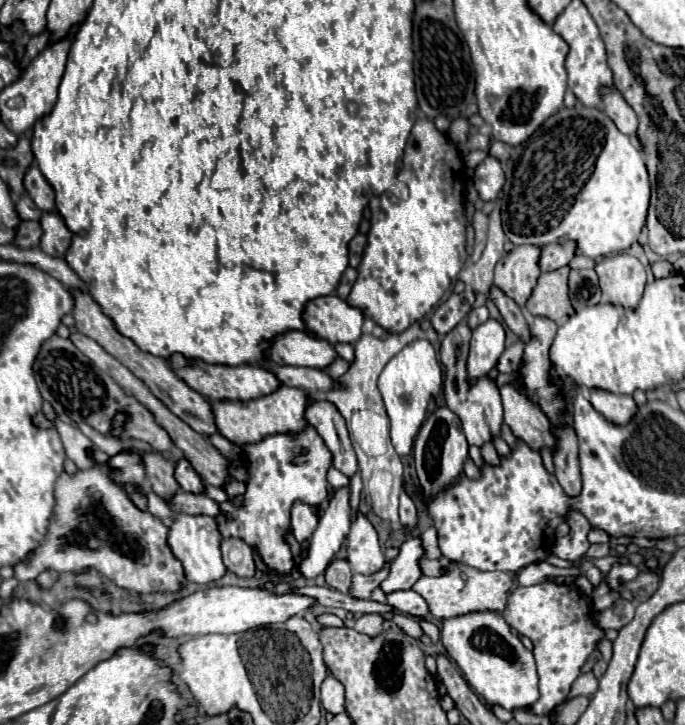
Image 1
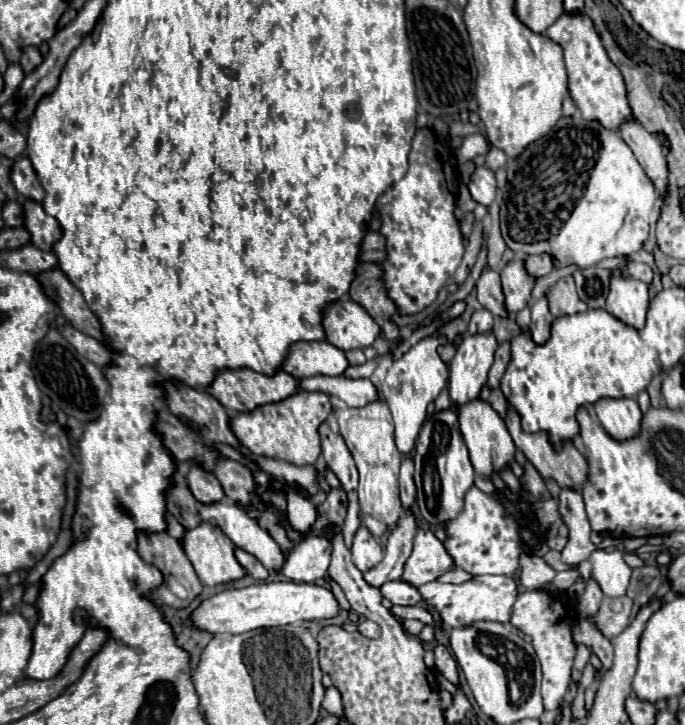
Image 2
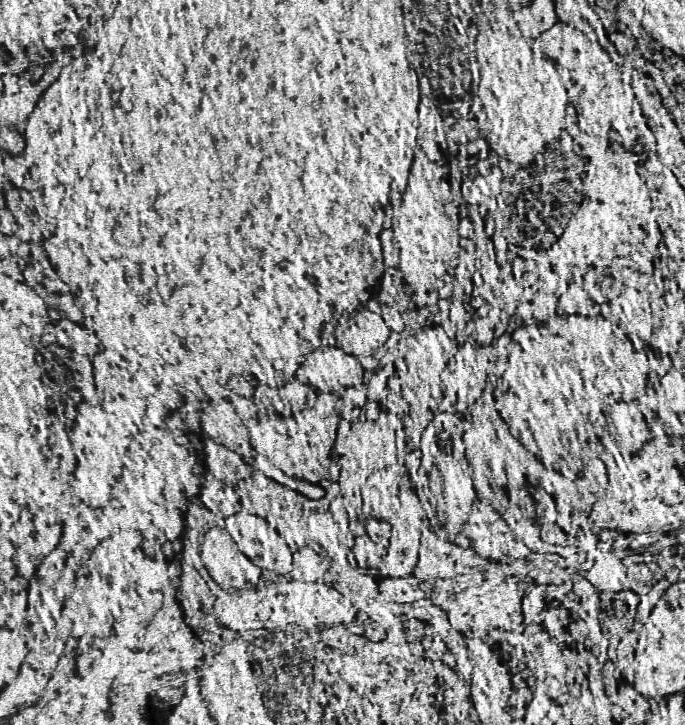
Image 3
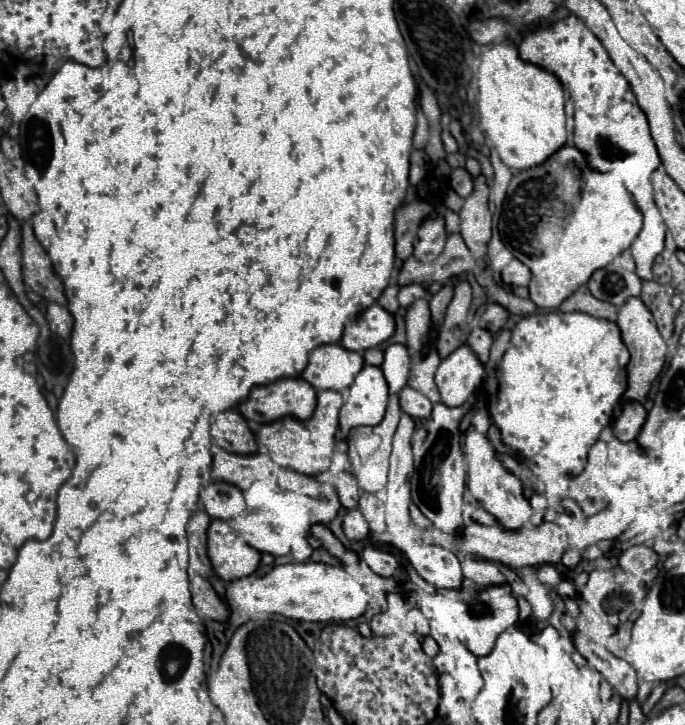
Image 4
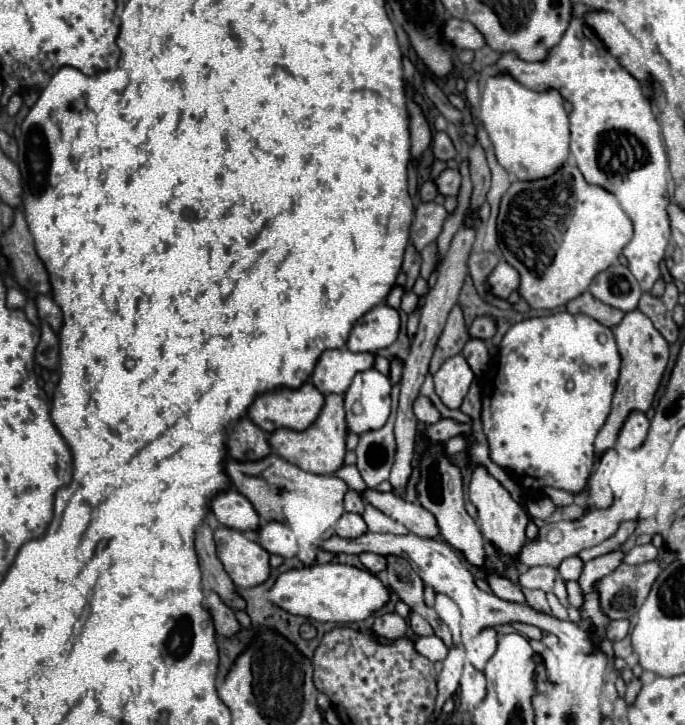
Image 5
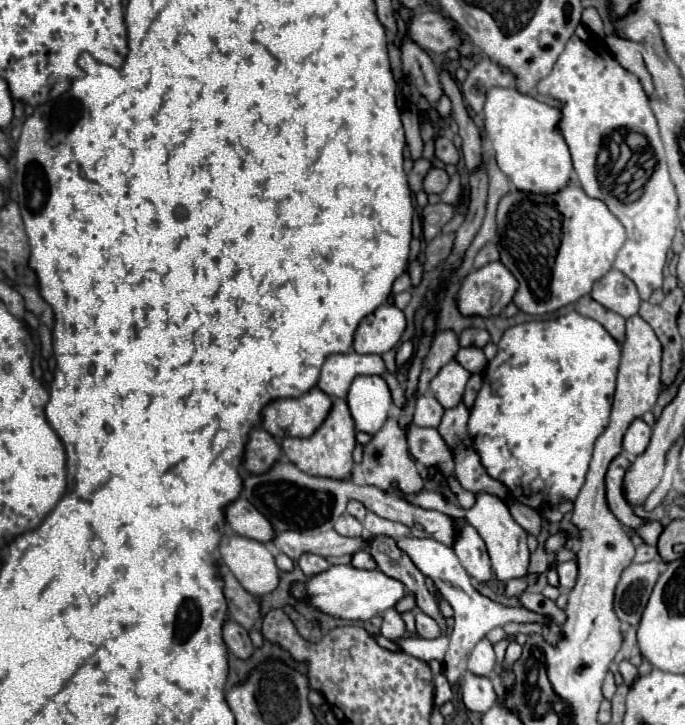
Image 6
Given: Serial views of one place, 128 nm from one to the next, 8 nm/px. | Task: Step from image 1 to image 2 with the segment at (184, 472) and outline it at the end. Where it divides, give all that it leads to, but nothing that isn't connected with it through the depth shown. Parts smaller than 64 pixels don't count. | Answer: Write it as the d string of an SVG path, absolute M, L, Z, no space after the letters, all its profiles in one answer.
M192 464L186 480L188 480L188 488L190 488L192 496L198 502L212 504L212 502L224 500L224 492L220 488L220 482L216 480L216 476L212 472L206 472L204 468Z

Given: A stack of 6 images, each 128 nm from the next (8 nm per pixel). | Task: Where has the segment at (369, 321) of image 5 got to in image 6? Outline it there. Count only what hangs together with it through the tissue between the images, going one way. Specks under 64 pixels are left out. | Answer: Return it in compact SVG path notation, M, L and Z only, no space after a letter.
M382 304L358 324L352 348L364 354L384 354L400 342L404 328L406 318L402 310L392 304Z

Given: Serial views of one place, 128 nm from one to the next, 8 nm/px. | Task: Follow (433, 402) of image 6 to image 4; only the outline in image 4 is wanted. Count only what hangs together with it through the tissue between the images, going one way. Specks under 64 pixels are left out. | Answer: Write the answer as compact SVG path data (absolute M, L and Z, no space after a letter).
M410 386L402 388L400 394L398 394L398 398L400 398L400 408L402 408L408 416L412 416L412 418L426 420L426 418L430 416L430 412L432 412L432 402L430 402L424 394L416 392L416 390L410 388Z

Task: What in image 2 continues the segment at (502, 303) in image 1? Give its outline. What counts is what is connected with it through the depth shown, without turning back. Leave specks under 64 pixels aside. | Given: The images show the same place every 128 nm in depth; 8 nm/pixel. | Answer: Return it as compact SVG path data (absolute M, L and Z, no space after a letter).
M486 266L478 284L476 284L476 290L478 290L478 302L484 308L488 308L496 316L502 316L502 318L508 316L508 310L504 308L504 292L500 286L500 274L498 272L494 272Z

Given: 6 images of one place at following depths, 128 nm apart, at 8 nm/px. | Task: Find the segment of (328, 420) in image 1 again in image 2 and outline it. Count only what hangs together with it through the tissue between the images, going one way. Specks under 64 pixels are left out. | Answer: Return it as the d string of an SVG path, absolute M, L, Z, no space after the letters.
M324 422L318 428L320 432L320 442L322 442L322 456L328 464L328 468L338 476L338 480L342 482L342 488L354 490L358 486L358 470L354 466L352 454L348 452L344 438L336 432L332 432L330 424Z

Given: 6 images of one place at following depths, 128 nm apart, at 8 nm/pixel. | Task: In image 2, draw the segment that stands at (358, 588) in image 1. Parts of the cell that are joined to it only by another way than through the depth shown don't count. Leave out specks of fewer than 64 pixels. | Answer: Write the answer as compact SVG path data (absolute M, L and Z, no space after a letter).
M406 510L404 516L398 520L398 526L390 532L390 538L384 550L384 560L372 570L364 572L364 580L370 586L380 588L382 584L390 580L398 580L402 576L404 562L412 552L414 534L416 534L416 522L414 522L412 512Z

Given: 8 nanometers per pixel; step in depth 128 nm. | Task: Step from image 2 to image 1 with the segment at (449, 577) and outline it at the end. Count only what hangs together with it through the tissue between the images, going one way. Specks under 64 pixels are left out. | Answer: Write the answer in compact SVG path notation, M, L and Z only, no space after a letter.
M420 560L420 570L424 576L438 576L444 574L444 562L442 560Z

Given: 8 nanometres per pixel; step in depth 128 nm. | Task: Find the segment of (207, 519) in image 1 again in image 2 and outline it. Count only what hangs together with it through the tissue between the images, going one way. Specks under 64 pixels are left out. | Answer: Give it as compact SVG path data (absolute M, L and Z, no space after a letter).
M200 522L196 528L186 530L182 548L206 586L218 586L244 576L242 566L234 558L232 540L212 524Z

